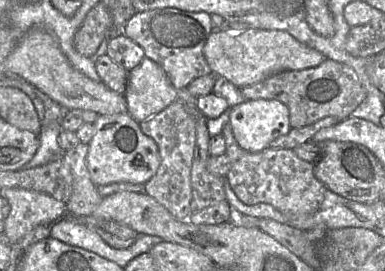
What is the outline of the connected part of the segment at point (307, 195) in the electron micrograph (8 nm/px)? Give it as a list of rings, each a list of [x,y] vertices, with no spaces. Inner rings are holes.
[[[227,123],[221,135],[225,139],[226,154],[233,164],[225,179],[236,196],[247,205],[270,204],[284,215],[306,215],[316,211],[324,200],[327,188],[313,173],[313,163],[305,161],[293,149],[267,148],[261,152],[242,149]]]

